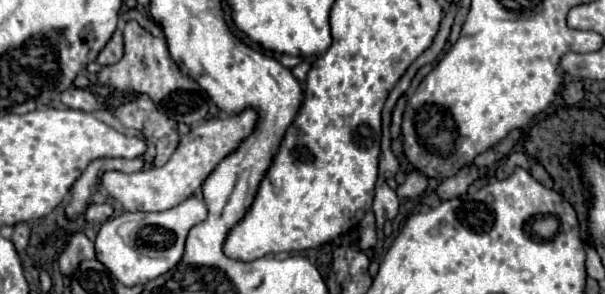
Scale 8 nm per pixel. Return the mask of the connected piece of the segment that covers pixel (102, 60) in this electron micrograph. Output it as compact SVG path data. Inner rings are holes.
M116 30L114 34L112 34L112 38L108 40L108 44L100 50L100 54L98 54L98 58L96 58L96 62L100 64L100 66L108 66L108 64L116 64L120 58L122 58L122 54L124 54L124 42L122 42L122 32L120 30Z

